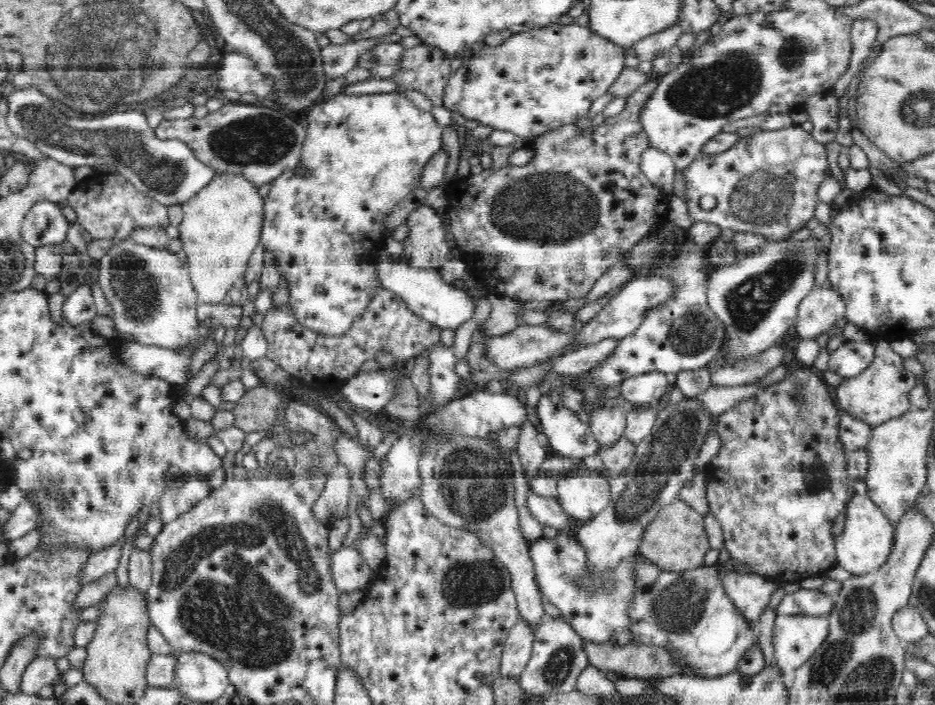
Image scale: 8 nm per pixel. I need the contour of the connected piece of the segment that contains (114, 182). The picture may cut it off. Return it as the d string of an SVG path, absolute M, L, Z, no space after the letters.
M95 172L85 178L63 204L69 204L75 210L78 223L93 240L124 241L133 228L158 226L165 230L170 224L168 207L142 195L128 179L116 172Z

